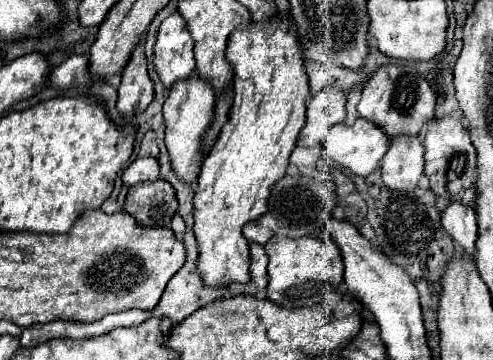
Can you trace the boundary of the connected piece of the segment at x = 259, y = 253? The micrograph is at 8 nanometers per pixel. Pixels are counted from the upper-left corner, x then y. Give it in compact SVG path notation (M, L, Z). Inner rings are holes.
M250 244L250 284L244 286L244 290L230 290L230 296L234 294L254 294L260 292L268 286L268 274L266 274L266 266L268 266L268 256L264 252L264 248L260 244Z

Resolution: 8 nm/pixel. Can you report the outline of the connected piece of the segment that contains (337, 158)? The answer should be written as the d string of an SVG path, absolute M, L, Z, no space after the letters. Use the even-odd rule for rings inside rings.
M356 118L352 126L348 126L346 122L340 122L340 124L334 124L334 128L330 128L328 138L322 142L321 156L328 156L329 159L348 168L352 174L368 176L378 168L386 150L388 150L386 132L382 132L382 128L378 128L376 124L370 124L370 120Z

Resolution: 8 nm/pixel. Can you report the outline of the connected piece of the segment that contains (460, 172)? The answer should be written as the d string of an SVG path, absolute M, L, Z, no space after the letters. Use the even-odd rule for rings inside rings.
M454 116L430 120L424 136L424 148L426 148L424 172L430 178L430 188L446 200L466 200L464 194L468 192L470 184L476 178L476 150L470 142L468 130L464 128L464 120Z

